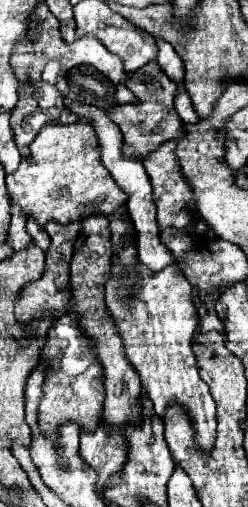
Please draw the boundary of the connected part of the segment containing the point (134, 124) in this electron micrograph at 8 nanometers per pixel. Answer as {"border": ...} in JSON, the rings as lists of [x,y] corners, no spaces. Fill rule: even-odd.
{"border":[[[156,61],[144,65],[136,73],[130,75],[128,79],[128,89],[138,97],[136,103],[132,105],[120,105],[118,109],[110,111],[108,117],[120,127],[124,135],[124,155],[136,157],[136,153],[144,159],[152,149],[156,149],[162,141],[170,139],[180,139],[184,135],[182,131],[182,119],[174,111],[174,95],[176,95],[176,83],[172,83],[156,65]],[[142,75],[152,75],[154,77],[154,91],[148,91],[142,85]]]}

